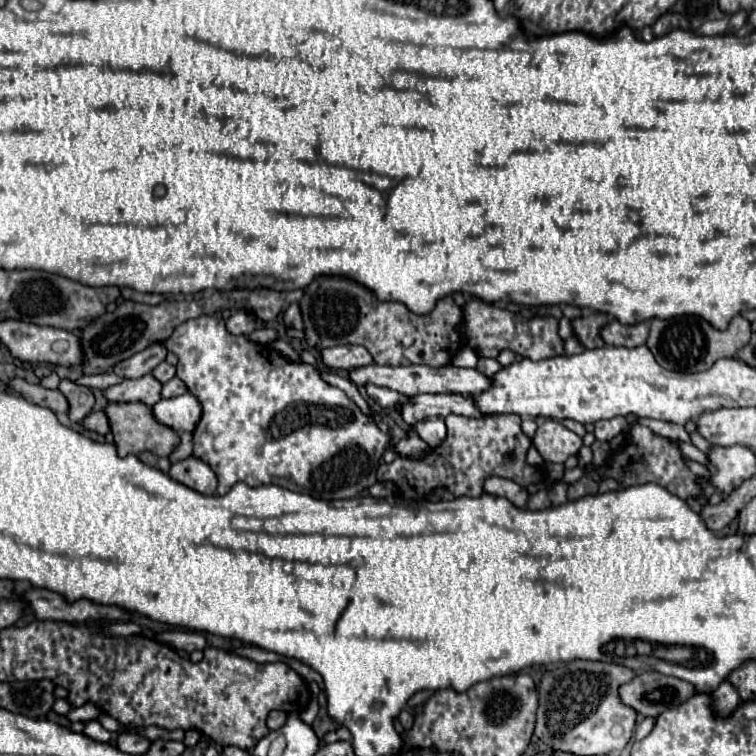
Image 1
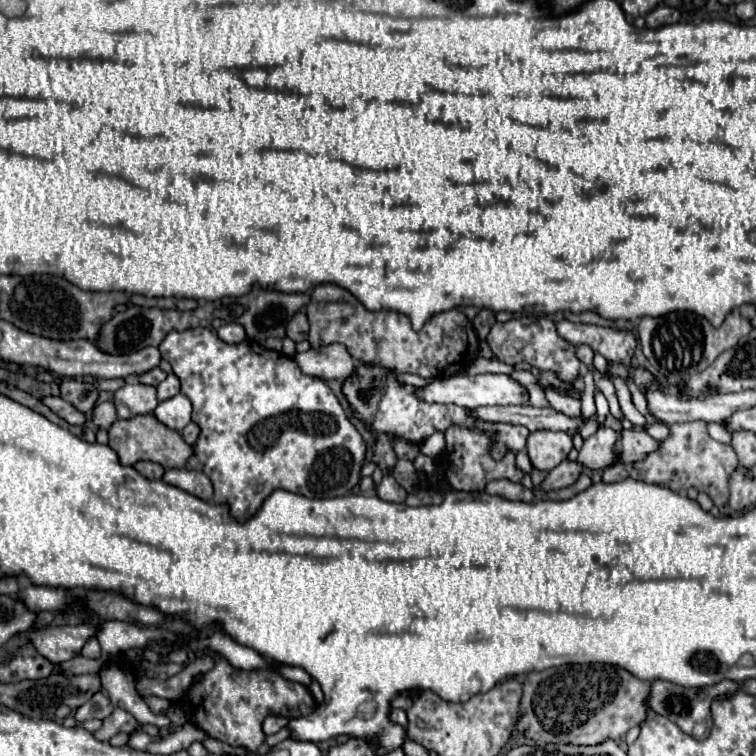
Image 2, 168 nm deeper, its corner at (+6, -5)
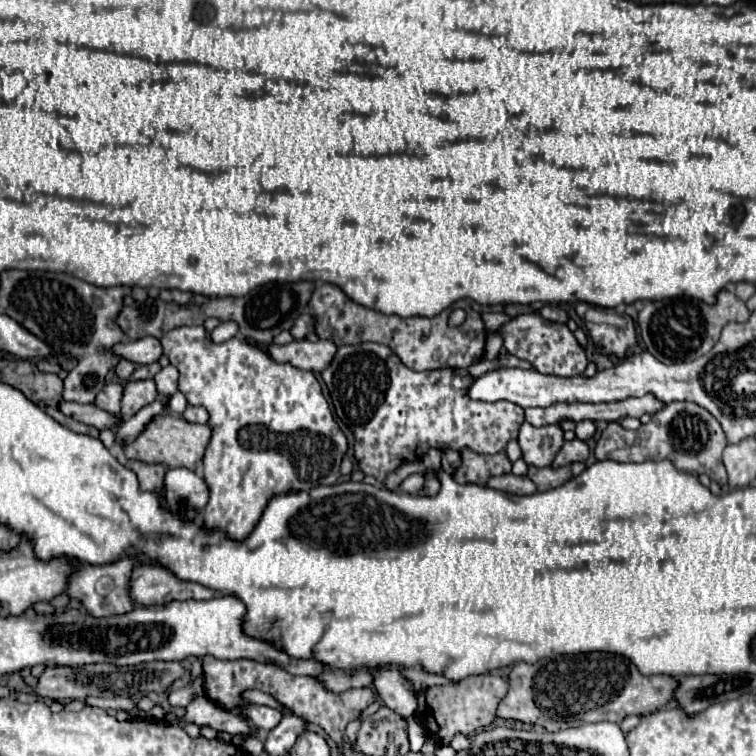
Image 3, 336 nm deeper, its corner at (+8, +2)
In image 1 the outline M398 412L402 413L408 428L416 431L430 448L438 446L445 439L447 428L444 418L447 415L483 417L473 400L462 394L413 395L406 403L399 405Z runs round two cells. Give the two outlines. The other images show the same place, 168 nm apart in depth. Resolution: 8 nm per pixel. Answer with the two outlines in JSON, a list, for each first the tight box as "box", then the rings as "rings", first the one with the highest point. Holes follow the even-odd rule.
[{"box":[397,394,483,428],"rings":[[[431,394],[413,395],[406,403],[399,405],[397,413],[402,413],[402,419],[412,428],[424,419],[447,417],[456,414],[466,417],[483,417],[473,400],[462,394]]]},{"box":[411,417,447,448],"rings":[[[443,417],[424,419],[424,421],[419,422],[411,429],[416,431],[430,448],[438,446],[447,435],[447,428]]]}]

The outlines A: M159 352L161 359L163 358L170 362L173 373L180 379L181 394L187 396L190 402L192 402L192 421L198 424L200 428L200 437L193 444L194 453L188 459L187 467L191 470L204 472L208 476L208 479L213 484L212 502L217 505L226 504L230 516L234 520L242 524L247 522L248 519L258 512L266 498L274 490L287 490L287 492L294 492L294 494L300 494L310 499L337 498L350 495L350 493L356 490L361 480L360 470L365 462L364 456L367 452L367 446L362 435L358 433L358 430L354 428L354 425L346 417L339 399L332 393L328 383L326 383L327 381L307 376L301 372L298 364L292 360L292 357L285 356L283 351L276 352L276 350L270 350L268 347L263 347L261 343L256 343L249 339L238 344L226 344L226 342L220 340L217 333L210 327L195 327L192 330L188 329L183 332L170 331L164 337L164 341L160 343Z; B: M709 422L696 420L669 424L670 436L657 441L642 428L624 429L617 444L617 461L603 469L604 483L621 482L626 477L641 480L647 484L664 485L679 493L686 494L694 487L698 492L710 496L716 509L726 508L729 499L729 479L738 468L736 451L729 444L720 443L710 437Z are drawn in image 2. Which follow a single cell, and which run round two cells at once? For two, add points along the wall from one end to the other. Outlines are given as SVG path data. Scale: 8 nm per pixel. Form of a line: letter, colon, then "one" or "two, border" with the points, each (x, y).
A: one
B: two, border (658, 441), (657, 447), (642, 459), (625, 462), (619, 457)

